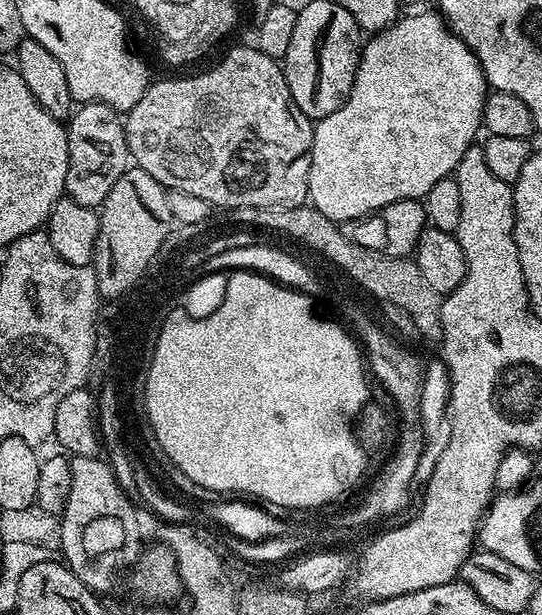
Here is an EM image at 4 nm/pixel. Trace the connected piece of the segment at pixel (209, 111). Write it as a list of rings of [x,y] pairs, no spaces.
[[[249,47],[249,49],[232,49],[213,69],[200,73],[197,77],[176,77],[173,81],[156,81],[149,84],[148,90],[134,103],[134,107],[128,110],[123,118],[124,134],[128,144],[129,158],[142,171],[154,175],[158,183],[165,189],[177,189],[186,195],[198,195],[198,199],[206,199],[213,207],[220,205],[229,211],[245,209],[246,207],[258,207],[259,209],[293,209],[308,201],[308,172],[312,162],[312,130],[313,118],[304,114],[294,103],[290,95],[290,87],[284,78],[284,70],[281,62],[275,57],[266,56],[261,49]]]

